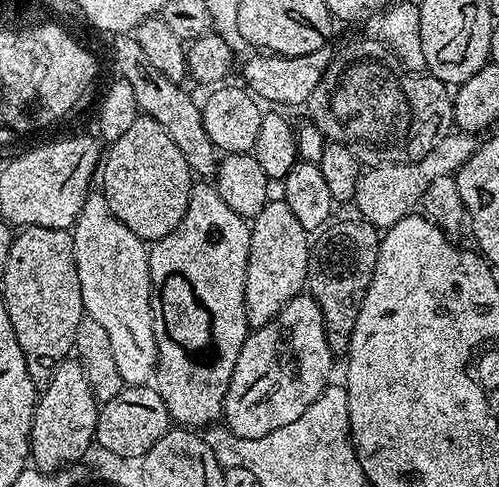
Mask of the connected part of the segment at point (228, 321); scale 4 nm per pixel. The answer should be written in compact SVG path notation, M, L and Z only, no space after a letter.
M199 181L192 186L181 225L165 238L154 240L149 251L151 286L157 296L158 392L166 401L172 420L187 429L206 429L220 422L237 357L249 334L245 279L251 229L248 220L242 219L225 203L218 186L211 184L210 187L207 183L210 182Z

